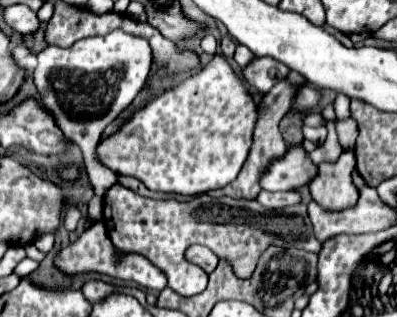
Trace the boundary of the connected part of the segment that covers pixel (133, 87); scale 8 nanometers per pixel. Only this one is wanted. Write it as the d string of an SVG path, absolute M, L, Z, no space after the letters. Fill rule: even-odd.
M121 29L103 37L85 37L71 47L45 47L37 55L37 67L33 71L35 87L41 101L57 117L61 129L69 131L73 143L83 151L85 167L95 189L95 195L103 197L109 185L117 183L117 173L107 169L97 159L97 145L101 133L113 123L123 109L131 105L141 91L145 77L151 69L151 49L145 39L123 33Z

